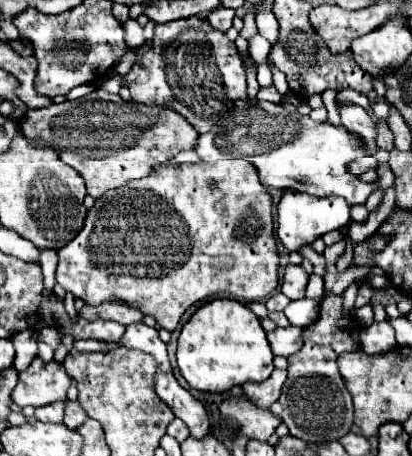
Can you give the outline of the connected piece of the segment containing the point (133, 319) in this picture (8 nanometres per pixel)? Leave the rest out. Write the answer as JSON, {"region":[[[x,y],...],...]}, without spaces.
{"region":[[[84,305],[80,309],[80,317],[84,317],[86,321],[96,321],[96,319],[110,319],[110,321],[118,321],[122,325],[130,325],[130,323],[138,323],[142,321],[142,313],[138,313],[138,309],[130,309],[126,305],[100,305],[98,309],[90,309],[88,305]]]}

